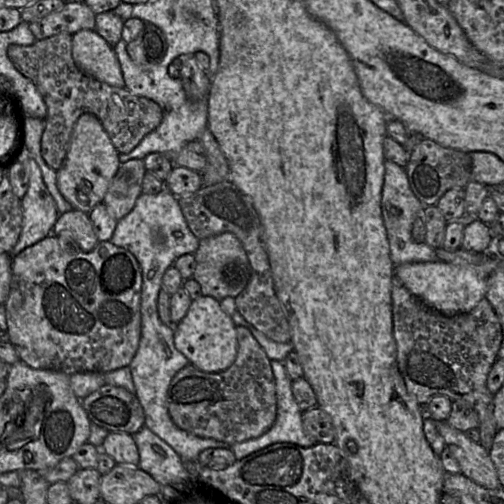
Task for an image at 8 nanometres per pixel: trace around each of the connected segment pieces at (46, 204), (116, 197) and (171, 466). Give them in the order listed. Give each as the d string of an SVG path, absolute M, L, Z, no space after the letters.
M29 156L27 158L29 183L21 199L22 230L16 245L9 253L12 258L25 248L52 234L59 216L55 201L43 181L39 166L33 158Z
M143 159L120 163L102 202L117 221L131 212L137 198L142 194L146 171Z
M144 426L132 436L139 452L138 467L151 475L161 486L170 485L179 490L181 484L190 478L180 456L171 446L154 434L149 428Z

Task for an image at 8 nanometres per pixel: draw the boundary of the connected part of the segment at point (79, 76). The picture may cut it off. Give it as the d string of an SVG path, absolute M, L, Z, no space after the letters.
M59 33L30 46L10 45L8 57L14 67L37 87L47 107L41 137L41 155L57 171L66 157L73 127L83 113L96 116L119 154L131 152L162 121L161 107L153 100L137 96L126 88L111 86L82 72L72 57L72 35Z

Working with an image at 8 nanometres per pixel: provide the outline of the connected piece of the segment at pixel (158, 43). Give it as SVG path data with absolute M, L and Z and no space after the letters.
M144 22L143 29L133 41L127 43L126 49L136 65L153 67L163 60L167 52L167 42L156 25Z

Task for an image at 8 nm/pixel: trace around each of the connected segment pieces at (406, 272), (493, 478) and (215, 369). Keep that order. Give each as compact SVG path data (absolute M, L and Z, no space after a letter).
M444 261L404 263L394 268L394 276L417 298L445 316L470 312L486 297L490 275L471 264Z
M447 420L436 421L436 428L443 436L446 446L457 458L461 473L483 487L502 487L490 454L480 443L469 439L464 432L451 426Z
M210 296L192 300L186 315L174 325L174 345L200 371L218 373L227 370L237 356L236 325L220 306L220 302Z

